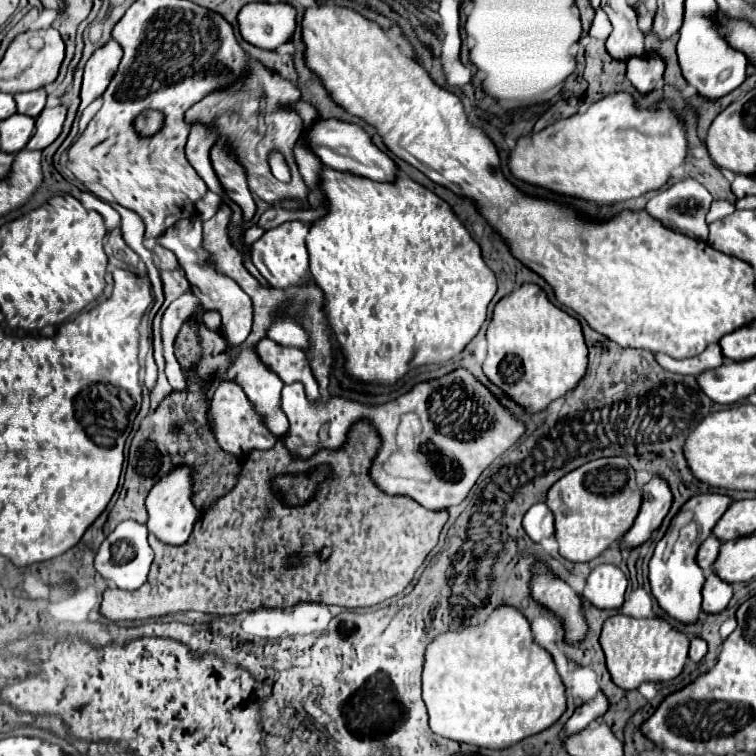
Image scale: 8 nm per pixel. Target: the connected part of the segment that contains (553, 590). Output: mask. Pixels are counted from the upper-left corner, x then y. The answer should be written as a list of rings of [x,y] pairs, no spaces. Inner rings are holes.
[[[537,563],[533,571],[535,571],[531,583],[533,597],[541,605],[555,611],[555,615],[559,615],[559,619],[565,625],[565,635],[569,641],[573,643],[581,641],[587,631],[587,623],[583,619],[581,599],[577,597],[577,593],[565,581],[557,579],[547,565]]]

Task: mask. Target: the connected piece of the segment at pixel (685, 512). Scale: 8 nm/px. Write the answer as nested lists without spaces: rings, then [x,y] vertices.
[[[703,493],[691,497],[673,517],[663,539],[655,545],[655,553],[649,561],[651,593],[671,617],[683,623],[697,621],[701,611],[701,587],[705,583],[705,575],[701,567],[697,567],[697,547],[701,547],[701,543],[711,537],[711,531],[729,507],[729,501],[729,497],[717,493]]]

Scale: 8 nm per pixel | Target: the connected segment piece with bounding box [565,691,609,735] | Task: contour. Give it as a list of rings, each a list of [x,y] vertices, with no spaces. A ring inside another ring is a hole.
[[[597,691],[597,695],[595,695],[591,701],[583,703],[583,705],[579,705],[579,707],[575,709],[575,713],[571,715],[571,719],[567,721],[565,735],[577,733],[577,731],[581,731],[583,727],[591,725],[591,723],[593,723],[597,717],[601,717],[607,709],[609,709],[609,701],[605,699],[605,693],[603,693],[603,691]]]

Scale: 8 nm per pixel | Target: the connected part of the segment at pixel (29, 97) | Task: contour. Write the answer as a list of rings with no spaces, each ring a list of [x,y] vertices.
[[[35,89],[35,91],[15,95],[17,111],[23,115],[29,115],[29,117],[37,117],[45,109],[45,101],[47,101],[45,89]]]

